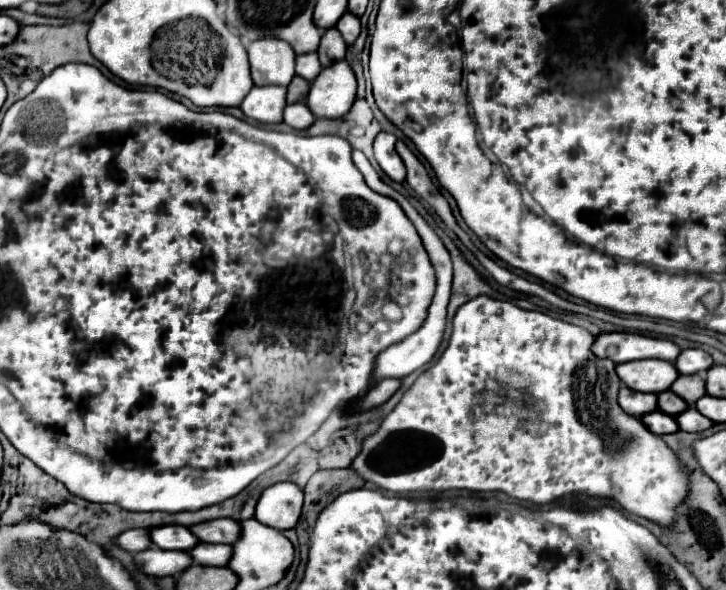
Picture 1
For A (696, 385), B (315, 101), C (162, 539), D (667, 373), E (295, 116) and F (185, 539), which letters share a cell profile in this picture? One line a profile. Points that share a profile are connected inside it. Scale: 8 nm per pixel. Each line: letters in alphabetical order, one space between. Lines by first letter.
A
B
C F
D
E

